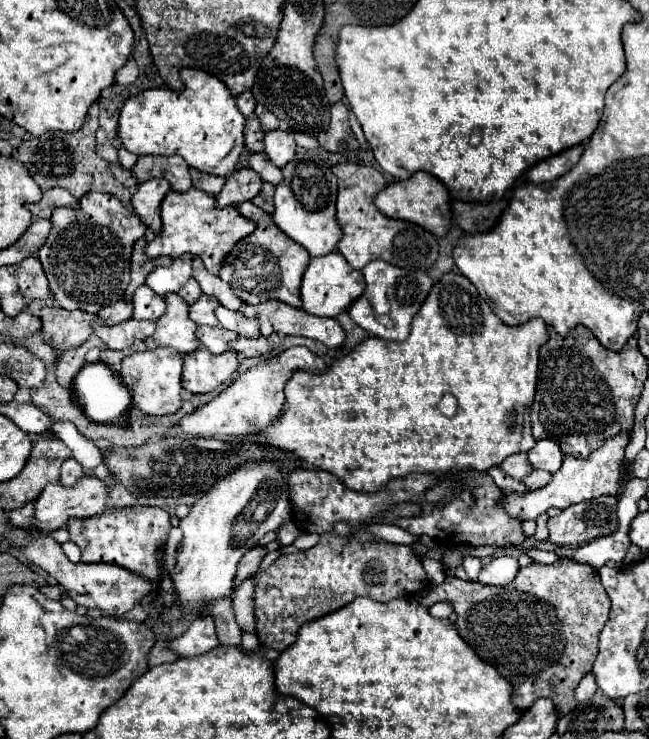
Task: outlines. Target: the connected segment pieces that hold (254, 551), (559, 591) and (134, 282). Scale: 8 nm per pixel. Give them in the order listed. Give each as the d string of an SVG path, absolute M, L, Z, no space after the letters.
M255 546L255 548L251 548L249 552L245 552L245 556L241 558L241 562L239 562L239 566L237 566L235 586L239 586L241 580L245 580L247 576L251 576L251 574L257 572L257 568L259 568L259 564L261 564L261 560L263 560L265 554L267 554L267 550L265 550L263 546Z
M559 558L553 564L533 562L521 568L515 580L507 586L487 586L449 574L445 576L445 582L441 586L429 584L429 588L421 592L417 600L423 606L431 606L435 602L453 604L453 610L459 616L455 622L457 632L481 660L491 664L503 678L511 682L511 702L519 710L527 710L537 698L549 698L553 700L559 718L569 714L577 706L573 690L581 682L581 678L591 672L593 660L599 652L599 634L607 622L607 614L611 608L611 600L603 590L603 584L599 582L597 570L585 564L577 564L569 558Z
M143 238L137 240L135 246L133 246L133 258L131 258L131 282L129 282L127 290L125 290L123 300L131 302L135 288L145 282L147 274L149 274L155 266L157 266L157 260L155 260L155 258L149 258L149 256L143 252Z

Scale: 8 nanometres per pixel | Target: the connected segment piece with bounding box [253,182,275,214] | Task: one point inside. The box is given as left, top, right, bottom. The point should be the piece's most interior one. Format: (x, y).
(265, 199)

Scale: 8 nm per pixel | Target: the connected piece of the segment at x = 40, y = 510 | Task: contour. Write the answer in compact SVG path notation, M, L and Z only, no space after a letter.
M83 476L77 480L73 486L63 486L63 484L47 484L43 494L35 500L35 518L31 528L49 532L55 528L61 528L67 524L69 518L89 518L95 514L101 514L107 506L111 486L105 480L99 480L97 476Z

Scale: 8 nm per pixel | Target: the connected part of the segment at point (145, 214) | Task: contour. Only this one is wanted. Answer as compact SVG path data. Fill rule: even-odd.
M147 180L137 186L133 192L133 208L137 216L153 230L161 230L161 216L159 216L159 206L163 196L171 190L171 184L167 180Z

